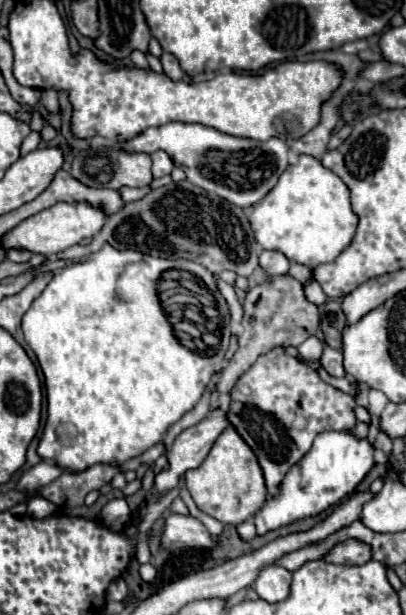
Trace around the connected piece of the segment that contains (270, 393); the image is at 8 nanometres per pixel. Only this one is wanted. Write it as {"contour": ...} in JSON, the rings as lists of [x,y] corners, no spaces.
{"contour":[[[274,347],[238,379],[230,391],[226,417],[238,435],[254,451],[266,481],[268,495],[280,493],[282,477],[310,451],[320,431],[346,431],[356,425],[354,397],[324,383],[314,369],[296,357],[288,357],[284,347]]]}

